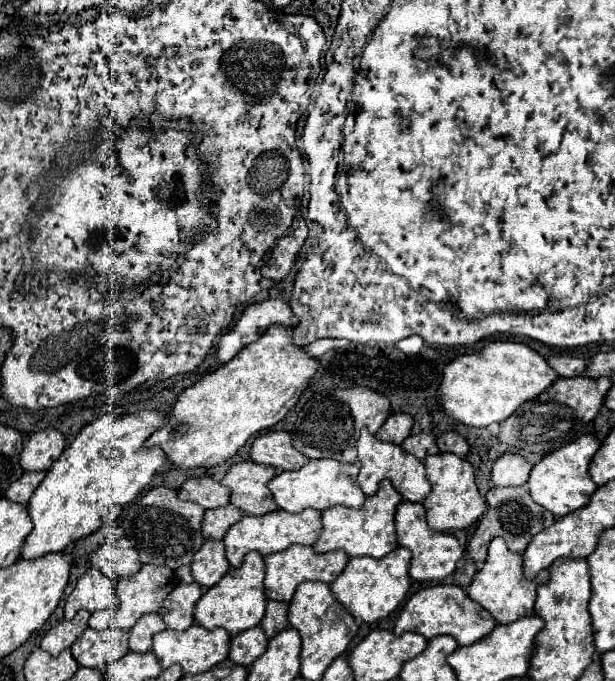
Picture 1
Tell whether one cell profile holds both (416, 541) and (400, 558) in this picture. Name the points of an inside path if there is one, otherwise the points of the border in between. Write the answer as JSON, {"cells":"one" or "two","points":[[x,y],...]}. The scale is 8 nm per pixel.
{"cells":"two","points":[[398,546],[411,550],[411,568],[408,570],[408,572],[409,575],[411,575],[413,581]]}

